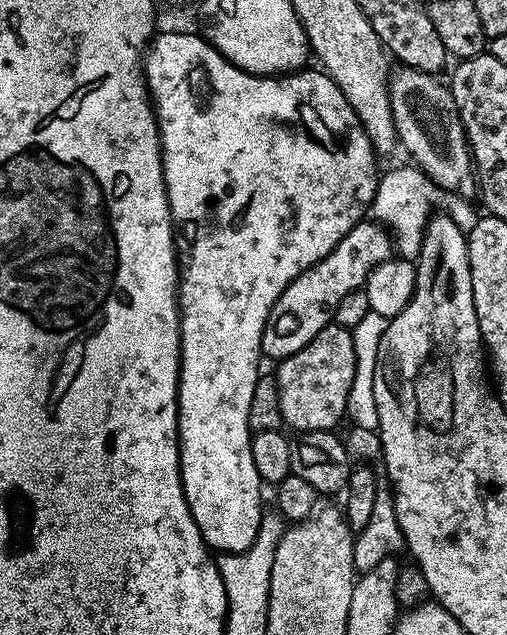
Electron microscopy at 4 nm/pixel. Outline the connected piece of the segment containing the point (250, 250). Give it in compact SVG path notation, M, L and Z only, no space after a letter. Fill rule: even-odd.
M163 30L153 38L151 43L147 44L146 54L143 56L142 62L144 65L144 82L148 84L150 98L156 113L156 126L160 129L160 153L164 157L164 184L168 190L168 204L170 205L170 213L172 214L172 226L174 228L176 253L178 256L180 388L176 394L176 403L180 406L178 409L178 425L180 426L180 480L182 481L182 489L184 490L184 496L188 502L188 508L194 517L194 521L198 525L198 529L202 533L204 542L208 544L213 552L223 553L225 555L241 555L243 551L250 549L250 545L254 545L254 541L258 537L258 529L260 528L260 521L262 518L262 510L260 511L260 487L262 488L262 480L258 473L258 469L254 469L254 457L252 456L252 437L254 433L248 427L248 418L250 417L250 397L254 397L254 385L259 381L262 374L262 368L260 368L260 359L262 360L260 346L262 345L262 333L266 329L266 321L270 317L270 309L274 309L278 297L282 297L284 290L286 290L303 271L310 269L318 261L322 261L327 255L329 255L338 245L338 241L342 241L342 237L346 237L346 233L350 233L350 229L357 227L365 216L369 214L372 206L372 198L376 196L376 185L378 182L376 162L378 162L378 156L376 150L372 147L370 137L364 132L364 126L358 121L358 117L354 113L350 101L346 101L342 89L338 89L338 85L323 70L317 69L317 71L308 71L309 69L301 69L283 75L252 75L249 71L243 71L242 69L235 67L224 54L218 49L214 49L212 44L199 34L196 34L196 36L187 35L184 31L162 31Z

